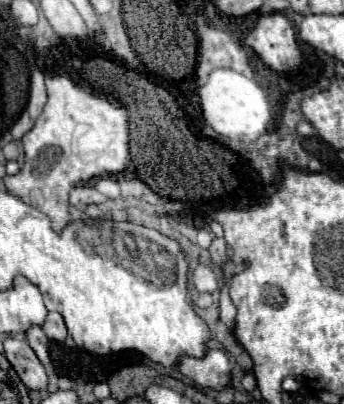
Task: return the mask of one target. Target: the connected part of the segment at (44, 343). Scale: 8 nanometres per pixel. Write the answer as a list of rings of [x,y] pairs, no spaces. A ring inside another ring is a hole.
[[[30,325],[28,331],[26,331],[26,341],[30,343],[30,347],[34,349],[36,357],[42,361],[42,365],[52,371],[52,361],[50,361],[50,355],[48,355],[48,337],[46,333],[42,331],[40,325]]]

